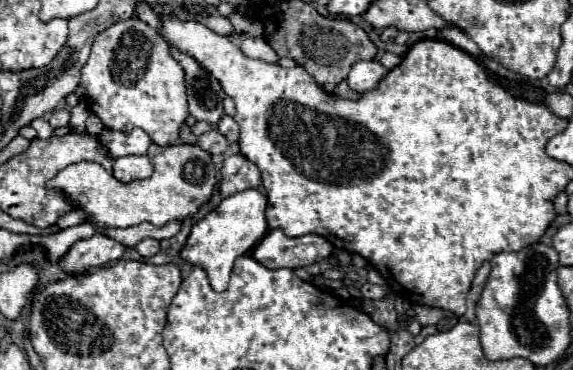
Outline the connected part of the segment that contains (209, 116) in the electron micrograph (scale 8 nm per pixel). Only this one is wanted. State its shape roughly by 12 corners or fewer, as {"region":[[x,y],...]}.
{"region":[[170,48],[186,72],[190,114],[216,124],[226,98],[194,58]]}

